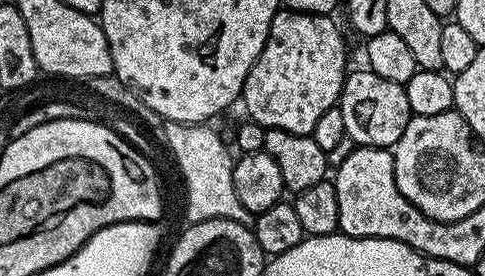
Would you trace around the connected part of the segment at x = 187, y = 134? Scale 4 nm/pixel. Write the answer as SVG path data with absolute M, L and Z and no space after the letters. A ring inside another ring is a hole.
M165 122L165 142L177 161L177 170L185 181L185 214L190 223L206 222L212 218L226 218L244 226L252 227L255 215L247 212L239 204L233 187L234 155L229 155L230 147L211 130L207 124L186 124Z

